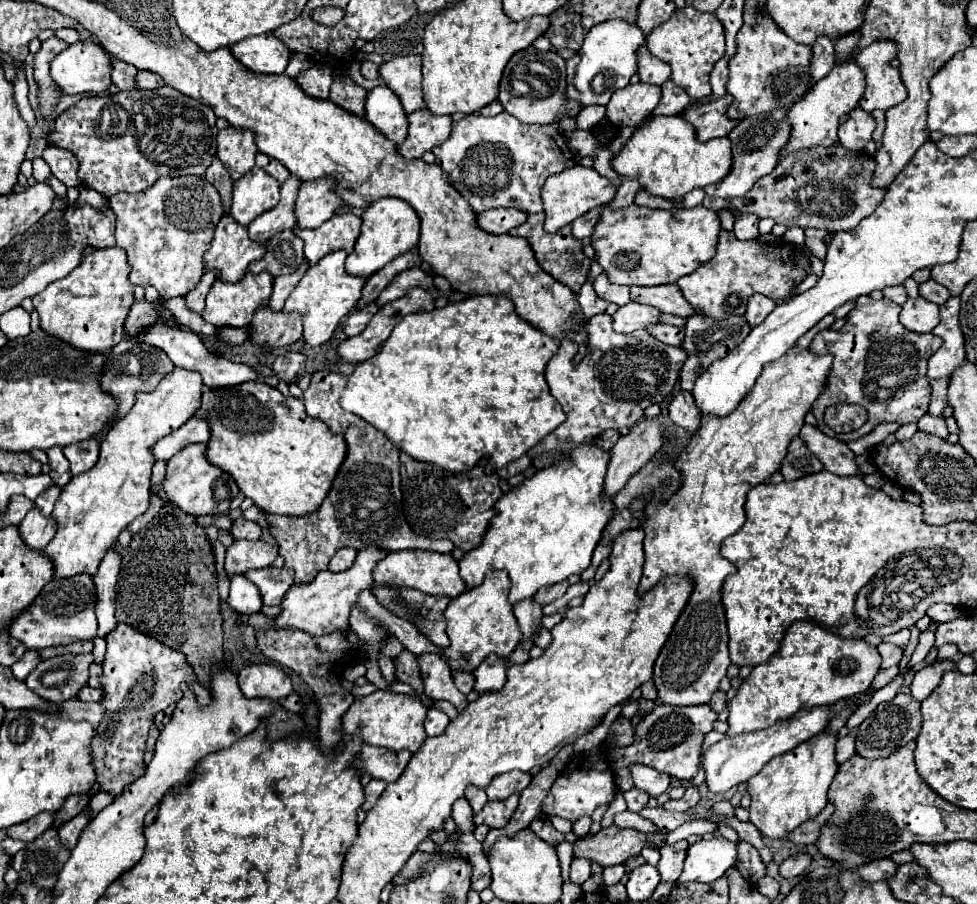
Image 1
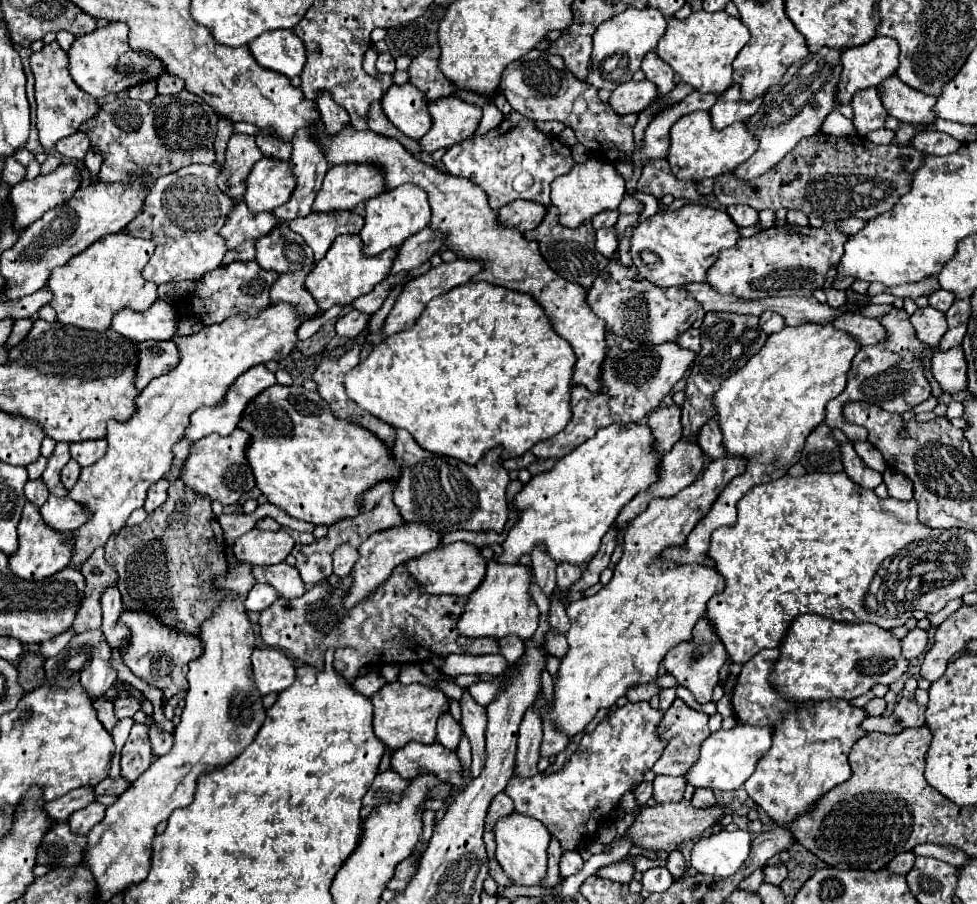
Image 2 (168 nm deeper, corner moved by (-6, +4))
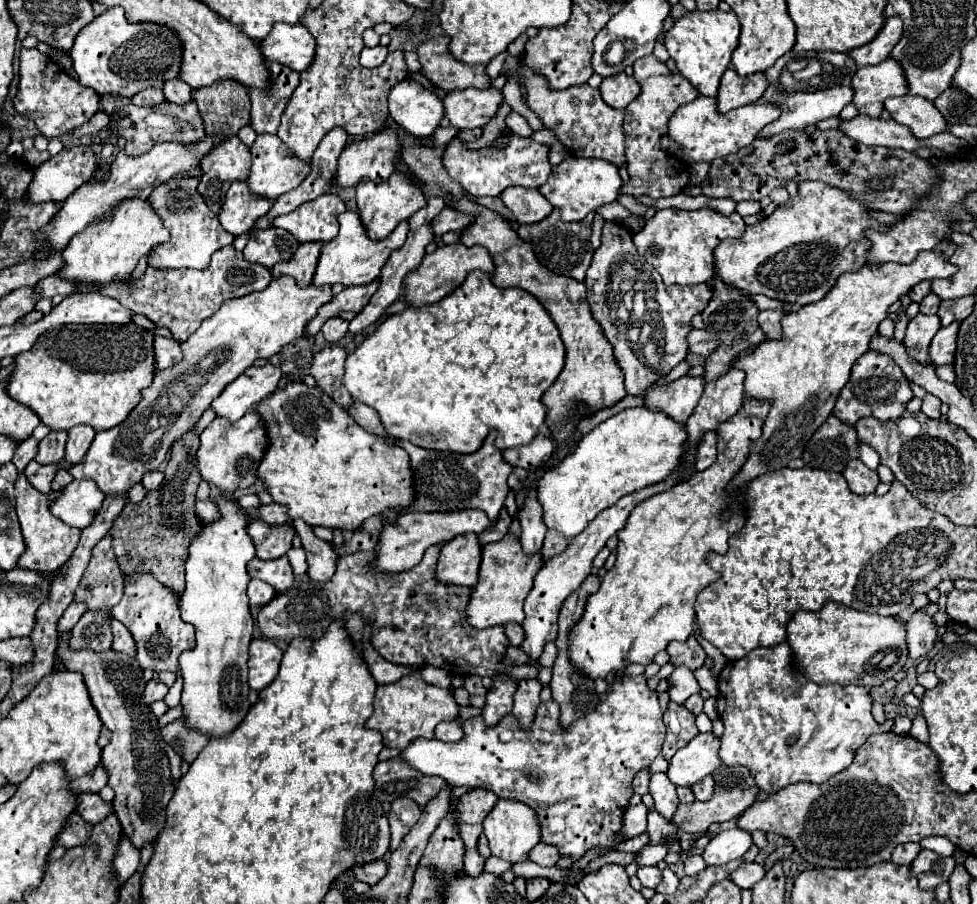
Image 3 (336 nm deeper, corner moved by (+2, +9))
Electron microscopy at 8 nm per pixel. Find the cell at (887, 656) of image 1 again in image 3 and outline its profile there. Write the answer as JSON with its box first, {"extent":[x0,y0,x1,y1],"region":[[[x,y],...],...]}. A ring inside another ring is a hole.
{"extent":[906,610,938,658],"region":[[[918,610],[916,614],[912,614],[912,618],[906,624],[906,642],[908,642],[908,650],[910,650],[910,658],[924,658],[936,644],[936,634],[938,634],[938,626],[934,622],[934,618],[922,610]]]}

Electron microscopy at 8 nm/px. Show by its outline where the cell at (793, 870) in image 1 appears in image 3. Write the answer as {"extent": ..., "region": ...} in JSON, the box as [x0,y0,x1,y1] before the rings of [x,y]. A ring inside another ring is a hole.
{"extent":[728,862,766,888],"region":[[[742,862],[740,868],[736,868],[728,878],[730,878],[736,886],[740,886],[740,888],[752,888],[758,880],[762,880],[764,874],[766,874],[766,872],[764,872],[764,866],[760,866],[760,864],[756,864],[756,862],[752,862],[752,864]]]}

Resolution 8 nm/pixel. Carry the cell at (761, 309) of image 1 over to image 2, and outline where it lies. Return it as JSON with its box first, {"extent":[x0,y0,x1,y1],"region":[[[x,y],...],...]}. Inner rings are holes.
{"extent":[760,311,784,335],"region":[[[764,311],[764,313],[760,315],[760,329],[762,329],[764,333],[772,335],[774,331],[780,331],[782,327],[784,327],[782,315],[778,315],[778,313],[774,313],[774,311]]]}

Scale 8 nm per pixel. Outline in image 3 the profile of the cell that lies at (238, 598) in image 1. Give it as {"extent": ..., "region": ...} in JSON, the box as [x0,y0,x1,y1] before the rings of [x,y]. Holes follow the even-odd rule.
{"extent":[248,580,274,606],"region":[[[250,580],[248,584],[248,598],[252,606],[266,606],[274,598],[274,588],[270,588],[266,582]]]}

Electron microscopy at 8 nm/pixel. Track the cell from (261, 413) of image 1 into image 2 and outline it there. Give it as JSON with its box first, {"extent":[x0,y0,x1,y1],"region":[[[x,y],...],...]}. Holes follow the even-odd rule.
{"extent":[238,385,398,525],"region":[[[274,385],[258,393],[244,409],[238,429],[250,435],[250,443],[246,447],[246,459],[252,467],[256,487],[266,495],[266,499],[284,509],[288,515],[314,523],[314,525],[330,525],[342,517],[354,517],[358,513],[356,497],[376,485],[382,479],[398,477],[398,461],[392,457],[390,449],[382,445],[382,441],[374,439],[370,431],[364,427],[336,419],[330,413],[330,407],[316,391],[308,391],[302,385]]]}

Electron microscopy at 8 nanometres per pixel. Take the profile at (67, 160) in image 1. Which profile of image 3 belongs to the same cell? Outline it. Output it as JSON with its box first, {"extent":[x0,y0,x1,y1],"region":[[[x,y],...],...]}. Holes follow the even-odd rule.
{"extent":[72,110,110,138],"region":[[[98,110],[86,124],[82,124],[78,130],[74,130],[72,134],[76,136],[76,138],[80,138],[80,136],[92,136],[92,134],[98,134],[100,130],[104,130],[106,126],[110,124],[110,116],[104,112],[104,110]]]}

